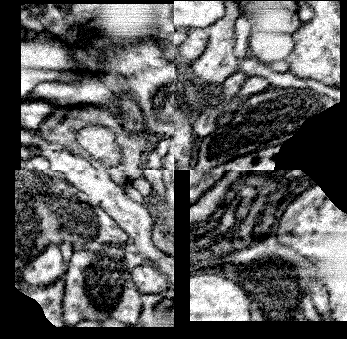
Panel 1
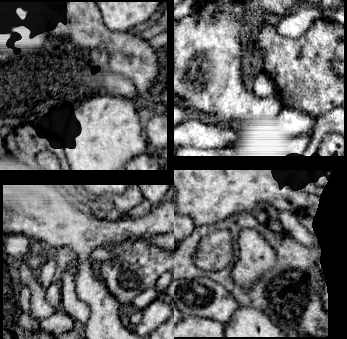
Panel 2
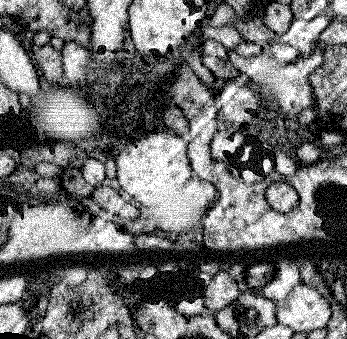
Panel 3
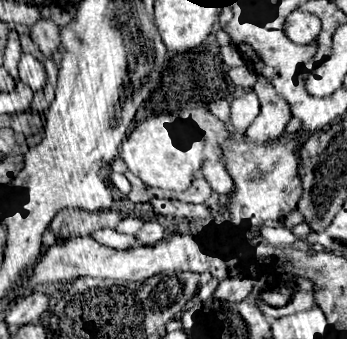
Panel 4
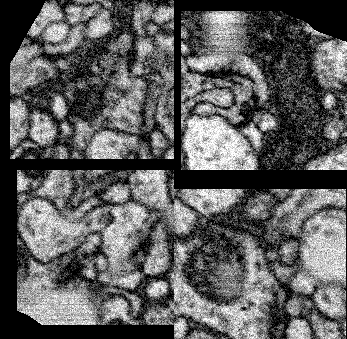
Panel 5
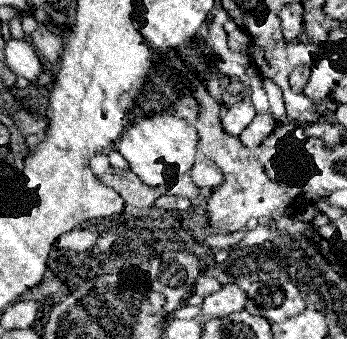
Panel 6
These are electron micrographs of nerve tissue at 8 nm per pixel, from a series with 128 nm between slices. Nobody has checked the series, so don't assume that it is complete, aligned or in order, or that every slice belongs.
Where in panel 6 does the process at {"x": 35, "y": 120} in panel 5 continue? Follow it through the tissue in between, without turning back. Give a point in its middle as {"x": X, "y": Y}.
{"x": 181, "y": 334}

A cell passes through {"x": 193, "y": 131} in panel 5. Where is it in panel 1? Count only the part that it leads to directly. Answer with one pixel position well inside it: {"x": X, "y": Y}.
{"x": 215, "y": 308}

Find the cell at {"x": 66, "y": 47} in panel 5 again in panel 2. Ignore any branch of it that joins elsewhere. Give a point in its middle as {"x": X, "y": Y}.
{"x": 58, "y": 323}

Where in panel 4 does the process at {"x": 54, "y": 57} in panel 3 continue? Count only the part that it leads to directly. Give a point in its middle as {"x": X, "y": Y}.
{"x": 45, "y": 35}

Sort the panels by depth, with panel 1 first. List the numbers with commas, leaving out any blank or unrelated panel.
1, 4, 6, 3, 2, 5

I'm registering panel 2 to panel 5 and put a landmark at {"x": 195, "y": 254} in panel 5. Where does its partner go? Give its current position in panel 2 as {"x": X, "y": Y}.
{"x": 183, "y": 99}

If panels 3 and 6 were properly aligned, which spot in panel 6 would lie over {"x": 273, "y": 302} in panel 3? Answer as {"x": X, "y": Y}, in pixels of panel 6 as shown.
{"x": 274, "y": 325}

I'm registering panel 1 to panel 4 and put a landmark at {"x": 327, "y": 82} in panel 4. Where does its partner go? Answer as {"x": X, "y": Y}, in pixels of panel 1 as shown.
{"x": 332, "y": 52}

